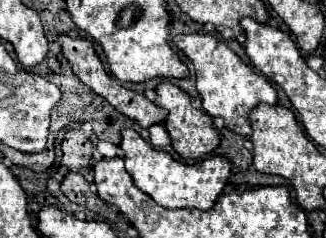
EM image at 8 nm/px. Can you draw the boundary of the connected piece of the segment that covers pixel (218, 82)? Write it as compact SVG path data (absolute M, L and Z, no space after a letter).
M177 35L173 37L173 43L193 61L195 77L197 77L197 91L203 101L205 113L211 117L221 117L225 121L225 127L231 129L237 135L249 137L251 125L247 121L249 111L259 105L275 105L277 103L277 91L273 85L259 73L255 73L249 65L245 65L223 41L219 41L213 35Z

